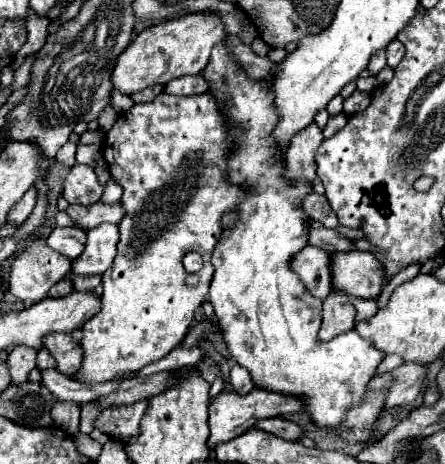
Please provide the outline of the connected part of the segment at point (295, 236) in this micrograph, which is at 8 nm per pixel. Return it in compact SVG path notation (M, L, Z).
M218 44L210 56L208 66L202 76L210 84L212 94L224 94L224 114L228 116L230 136L236 138L236 150L228 160L228 178L234 184L240 184L248 190L248 198L240 204L240 220L234 228L226 228L214 250L214 278L210 284L210 304L214 306L216 318L220 322L224 340L232 358L244 366L258 388L296 394L306 398L306 410L310 412L316 426L340 428L342 436L348 442L366 442L374 440L374 422L382 414L384 392L366 392L366 384L376 376L376 368L382 362L384 354L372 346L370 340L362 338L356 330L340 334L326 344L316 342L316 334L322 322L322 302L316 300L294 272L288 268L292 254L302 250L308 242L306 214L302 210L302 198L312 192L310 184L286 184L282 180L282 156L272 146L270 132L278 120L272 94L260 86L258 80L248 78L242 68L232 60L226 50L226 44Z

